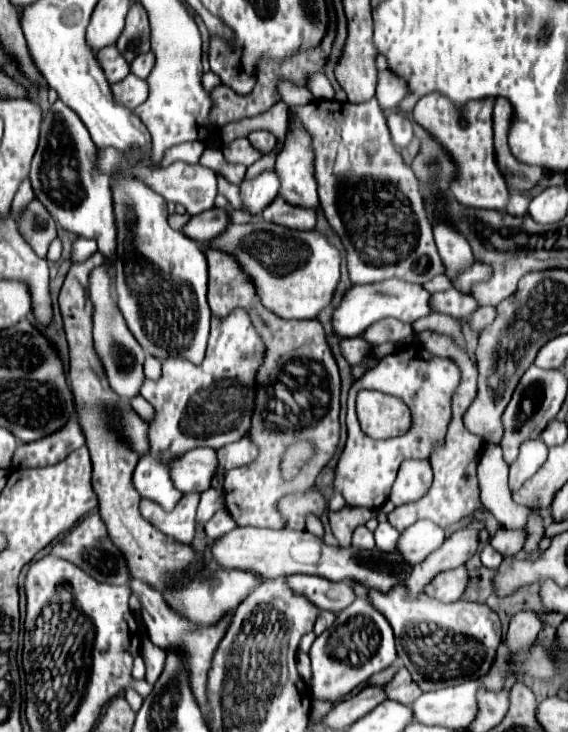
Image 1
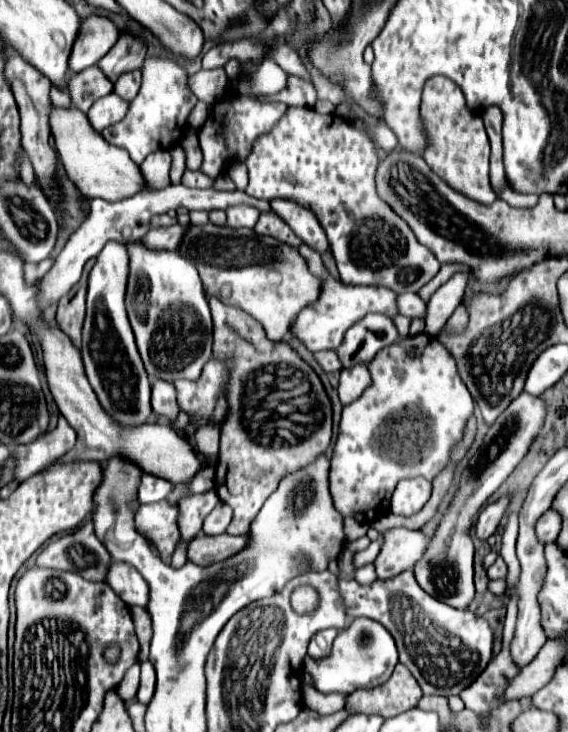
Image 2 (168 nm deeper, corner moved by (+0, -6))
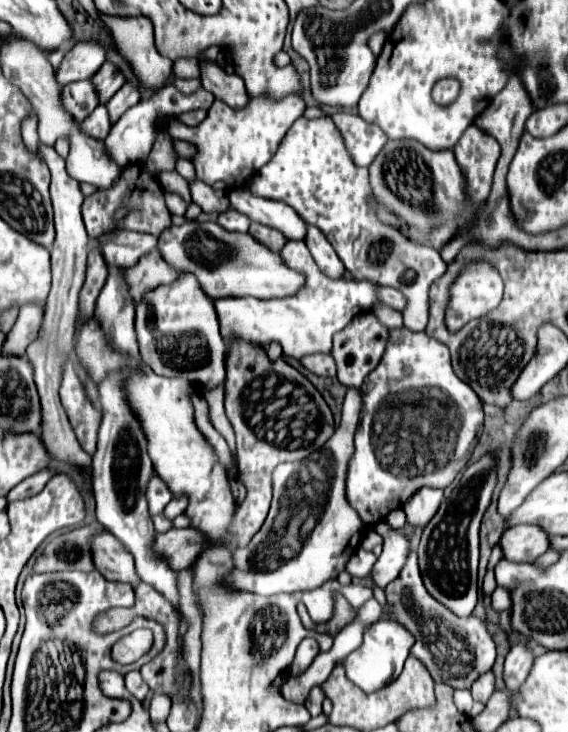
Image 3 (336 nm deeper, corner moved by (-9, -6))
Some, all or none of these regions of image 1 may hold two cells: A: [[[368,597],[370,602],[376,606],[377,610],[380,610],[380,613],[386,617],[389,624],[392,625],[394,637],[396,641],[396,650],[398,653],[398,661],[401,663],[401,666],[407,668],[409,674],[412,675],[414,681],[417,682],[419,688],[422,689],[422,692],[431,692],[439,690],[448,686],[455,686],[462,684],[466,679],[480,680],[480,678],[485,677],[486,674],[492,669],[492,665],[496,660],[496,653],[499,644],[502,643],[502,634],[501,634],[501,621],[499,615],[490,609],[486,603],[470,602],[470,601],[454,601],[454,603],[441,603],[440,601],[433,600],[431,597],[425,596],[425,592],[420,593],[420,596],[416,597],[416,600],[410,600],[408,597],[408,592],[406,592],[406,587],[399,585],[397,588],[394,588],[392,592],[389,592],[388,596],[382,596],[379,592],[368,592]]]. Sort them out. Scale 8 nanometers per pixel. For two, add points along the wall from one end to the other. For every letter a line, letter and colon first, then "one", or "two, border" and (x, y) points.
A: one

